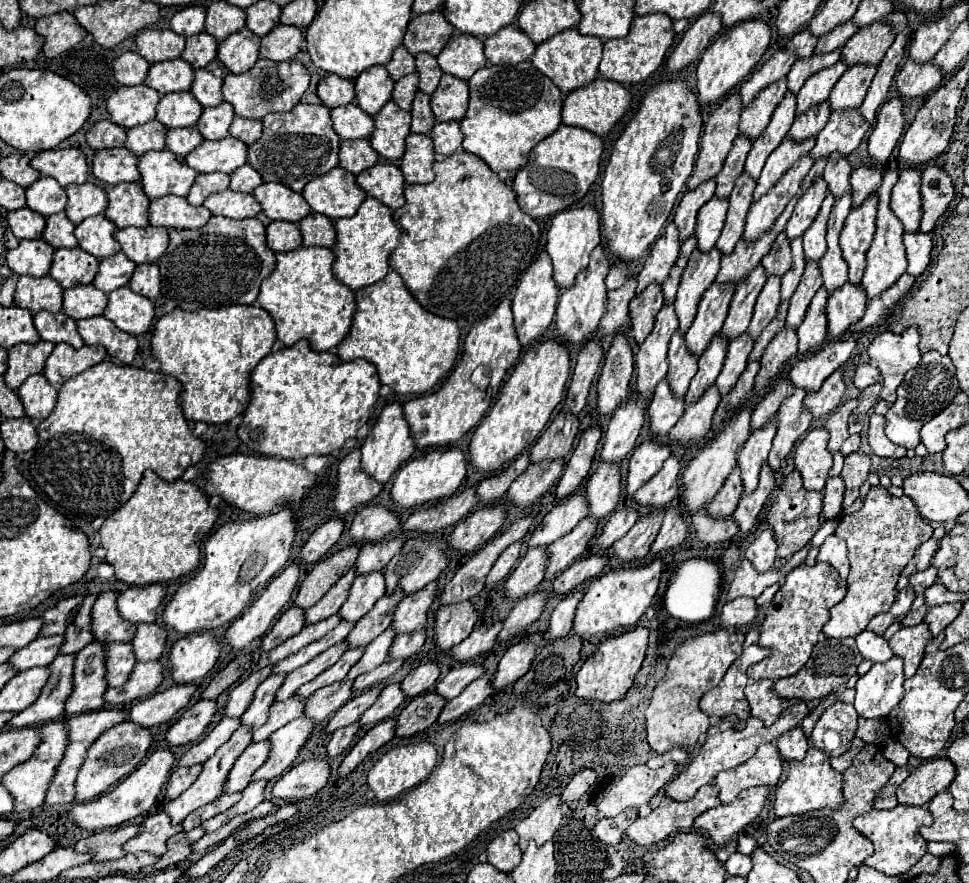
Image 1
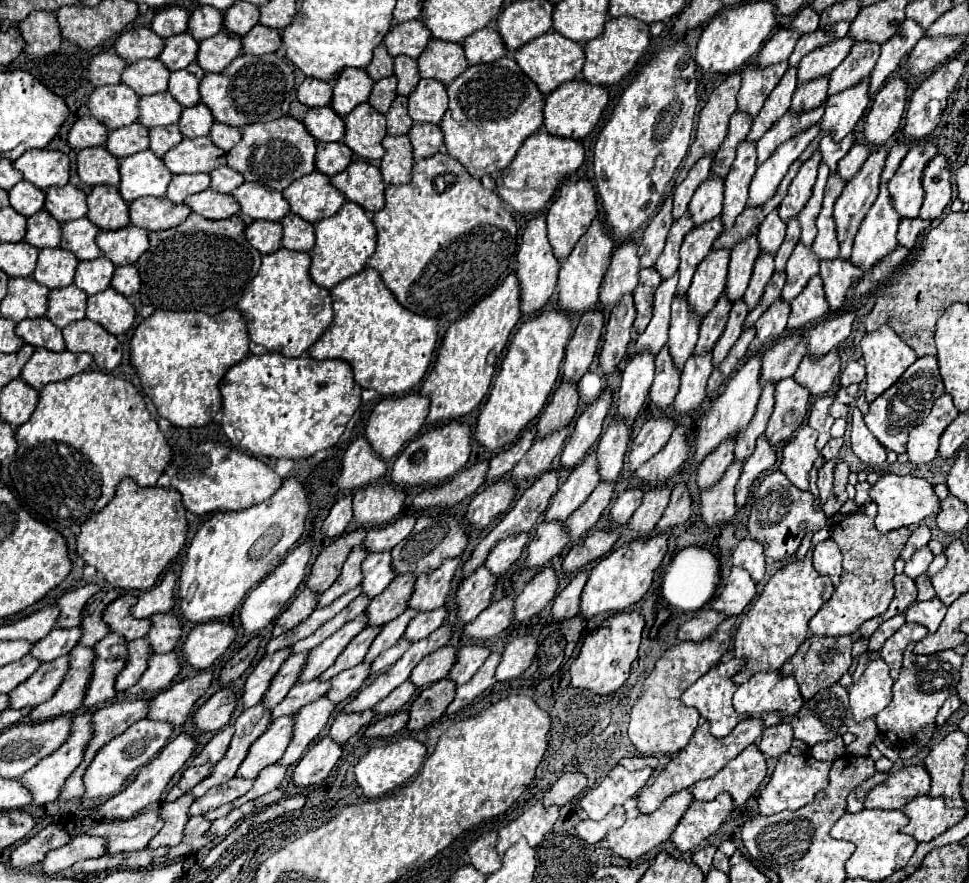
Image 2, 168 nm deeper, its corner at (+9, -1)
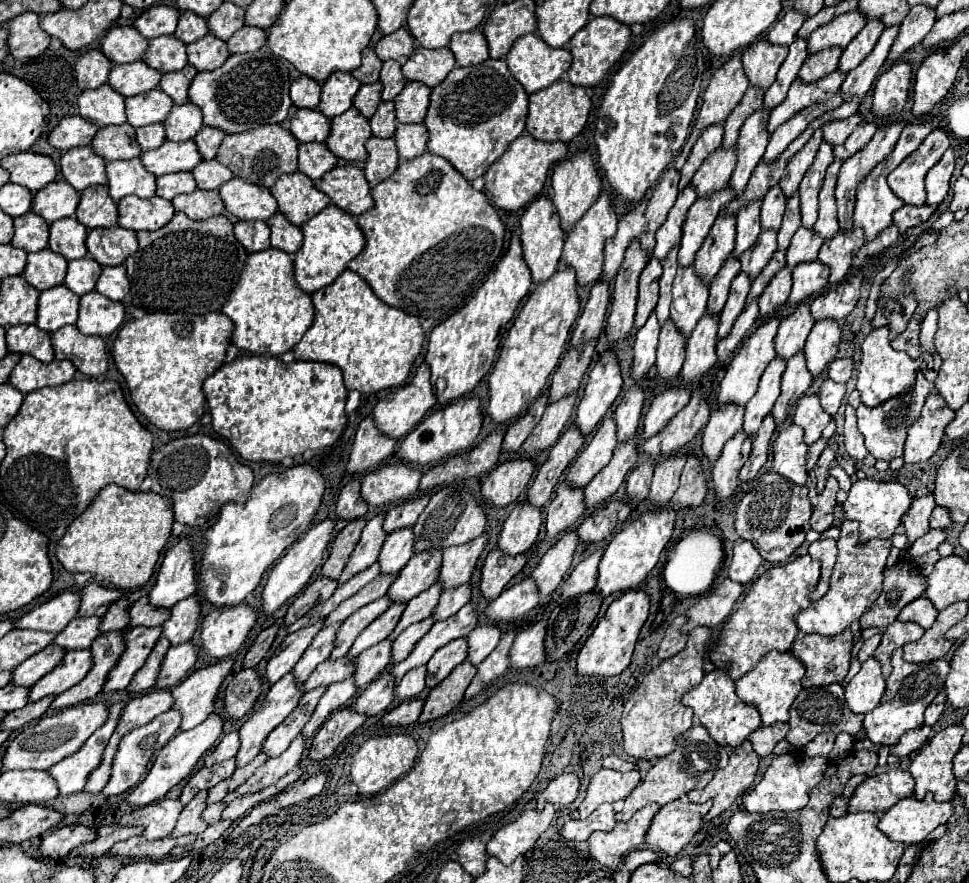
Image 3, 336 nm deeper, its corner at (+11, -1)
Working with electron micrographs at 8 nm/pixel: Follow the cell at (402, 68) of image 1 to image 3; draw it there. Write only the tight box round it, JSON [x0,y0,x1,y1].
[351,47,383,83]

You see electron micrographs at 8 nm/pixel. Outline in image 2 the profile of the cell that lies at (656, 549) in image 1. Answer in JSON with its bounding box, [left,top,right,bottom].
[655,483,691,533]

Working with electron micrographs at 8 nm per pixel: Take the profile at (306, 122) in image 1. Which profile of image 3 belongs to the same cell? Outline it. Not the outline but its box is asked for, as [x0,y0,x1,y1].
[217,125,299,187]

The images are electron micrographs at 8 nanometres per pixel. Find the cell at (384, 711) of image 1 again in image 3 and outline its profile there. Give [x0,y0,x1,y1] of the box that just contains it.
[395,665,425,701]

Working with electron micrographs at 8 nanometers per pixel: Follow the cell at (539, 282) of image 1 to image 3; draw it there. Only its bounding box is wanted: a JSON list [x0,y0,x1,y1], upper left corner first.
[521,197,563,285]

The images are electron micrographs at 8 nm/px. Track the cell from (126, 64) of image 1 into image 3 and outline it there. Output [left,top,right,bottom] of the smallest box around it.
[75,49,111,89]

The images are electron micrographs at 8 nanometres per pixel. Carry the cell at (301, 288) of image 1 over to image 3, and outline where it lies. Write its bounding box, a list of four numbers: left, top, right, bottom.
[221,249,313,355]

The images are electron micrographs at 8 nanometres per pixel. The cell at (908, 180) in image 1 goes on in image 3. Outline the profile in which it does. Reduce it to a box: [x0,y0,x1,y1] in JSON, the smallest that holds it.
[887,129,949,205]

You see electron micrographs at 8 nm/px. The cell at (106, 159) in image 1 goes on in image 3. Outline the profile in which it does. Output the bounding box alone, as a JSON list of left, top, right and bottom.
[61,147,105,191]

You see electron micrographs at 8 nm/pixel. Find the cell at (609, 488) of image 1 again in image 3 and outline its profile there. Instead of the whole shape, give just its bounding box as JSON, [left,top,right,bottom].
[613,387,643,443]

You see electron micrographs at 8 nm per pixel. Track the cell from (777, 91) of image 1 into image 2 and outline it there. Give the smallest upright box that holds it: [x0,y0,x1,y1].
[737,61,789,117]

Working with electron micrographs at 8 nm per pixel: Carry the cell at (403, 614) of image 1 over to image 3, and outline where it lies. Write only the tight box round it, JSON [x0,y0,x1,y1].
[437,535,487,591]

